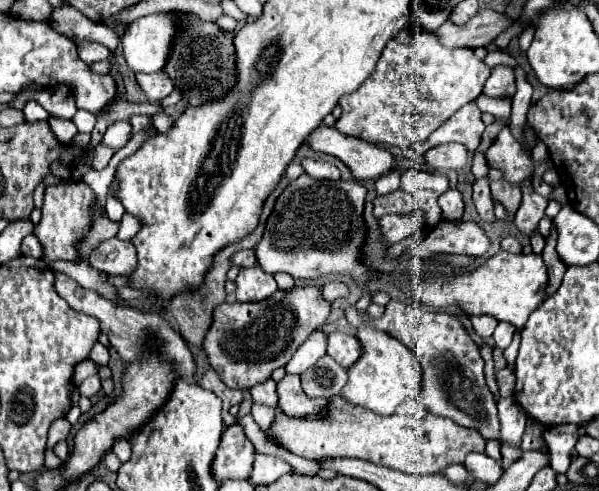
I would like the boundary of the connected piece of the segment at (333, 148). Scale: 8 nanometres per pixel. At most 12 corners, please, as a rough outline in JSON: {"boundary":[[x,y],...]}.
{"boundary":[[322,126],[312,150],[342,160],[356,180],[396,168],[386,148]]}

